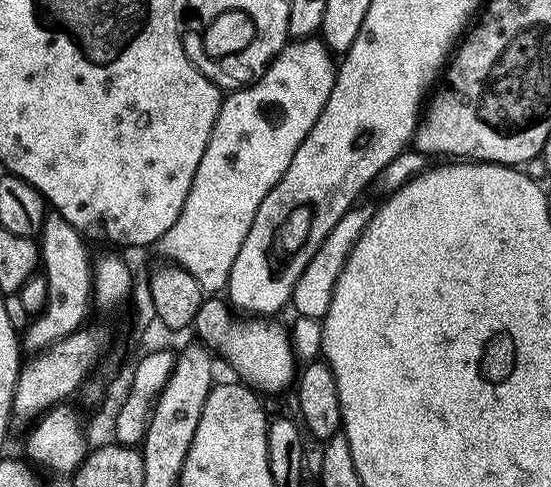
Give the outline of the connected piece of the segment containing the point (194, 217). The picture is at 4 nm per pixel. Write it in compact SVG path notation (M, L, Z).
M293 41L285 46L263 78L225 97L206 156L202 156L202 164L198 164L198 176L194 176L186 208L182 208L178 224L174 224L158 244L164 260L190 272L207 295L216 296L227 289L234 262L242 251L242 244L246 244L246 236L250 236L250 228L254 228L254 216L258 216L262 200L266 200L282 176L286 176L298 148L302 148L306 136L314 132L314 124L318 124L330 100L330 92L334 92L338 66L335 61L331 62L333 58L323 41Z

